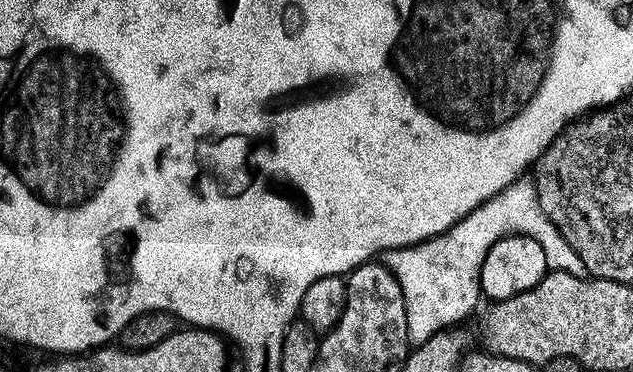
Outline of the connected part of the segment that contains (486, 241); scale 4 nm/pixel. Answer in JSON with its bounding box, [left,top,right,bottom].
[381,178,583,345]

